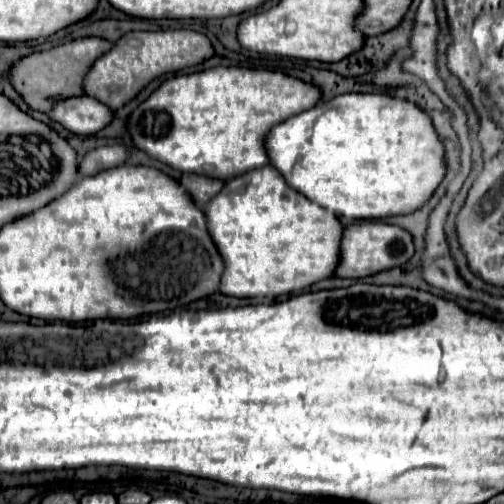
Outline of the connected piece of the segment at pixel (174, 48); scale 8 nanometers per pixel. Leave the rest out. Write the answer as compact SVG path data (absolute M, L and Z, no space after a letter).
M191 29L157 31L157 33L131 31L131 33L125 33L117 43L113 43L111 51L101 55L93 63L93 69L87 71L83 79L83 89L85 89L85 95L95 97L97 101L105 103L111 109L119 109L155 77L199 65L211 55L213 55L213 47L209 39Z

